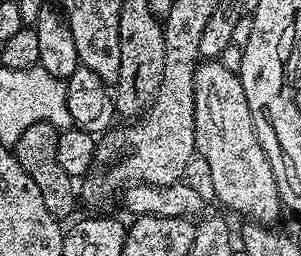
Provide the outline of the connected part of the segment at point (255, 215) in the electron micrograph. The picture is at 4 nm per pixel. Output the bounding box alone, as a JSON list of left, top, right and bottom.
[194,59,284,226]

